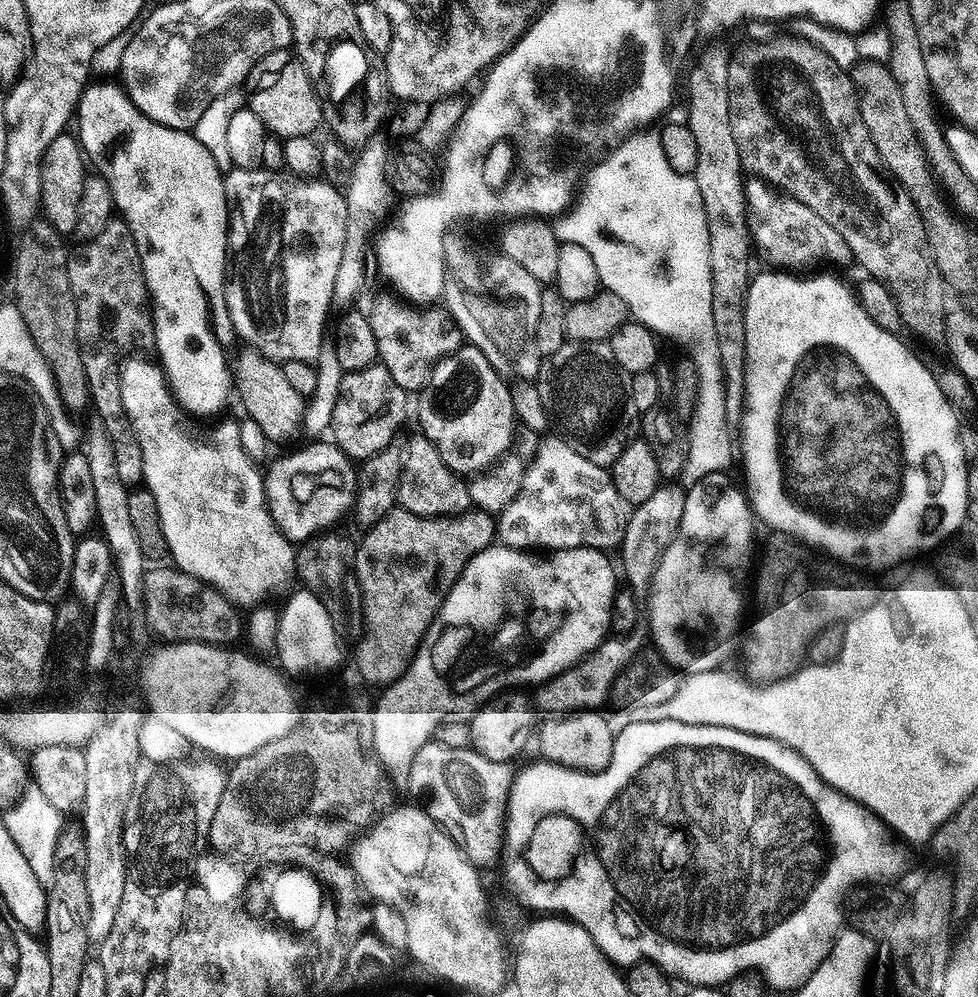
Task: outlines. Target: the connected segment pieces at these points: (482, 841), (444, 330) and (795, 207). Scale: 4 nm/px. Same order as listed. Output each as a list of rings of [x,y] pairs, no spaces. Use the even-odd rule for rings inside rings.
[[[429,742],[421,746],[410,766],[407,791],[416,796],[424,796],[422,807],[425,814],[468,855],[473,864],[483,866],[491,862],[495,852],[497,855],[498,845],[502,840],[508,789],[514,775],[512,767],[511,763],[490,762],[490,758],[478,754],[471,746],[455,748],[439,742]]]
[[[390,298],[377,299],[375,304],[378,310],[370,310],[370,319],[379,363],[383,364],[386,370],[390,370],[390,378],[394,378],[394,382],[398,382],[398,386],[402,386],[404,392],[419,393],[430,378],[432,365],[439,360],[445,360],[450,353],[457,352],[462,347],[465,343],[464,333],[444,306],[427,307],[422,310],[422,320],[420,318],[414,320],[413,309],[399,303],[390,308]]]
[[[748,178],[743,181],[744,198],[747,201],[747,215],[750,217],[750,236],[756,244],[776,264],[794,262],[797,258],[820,258],[827,255],[832,260],[852,260],[850,246],[826,222],[826,218],[818,218],[810,206],[798,202],[793,196],[785,196],[783,192],[771,187],[759,178]]]

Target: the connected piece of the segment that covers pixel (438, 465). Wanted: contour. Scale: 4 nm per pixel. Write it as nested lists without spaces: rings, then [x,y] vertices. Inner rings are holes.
[[[415,434],[403,445],[404,465],[400,475],[400,485],[396,491],[399,507],[415,516],[458,516],[469,511],[472,496],[468,484],[459,484],[457,473],[448,469],[442,456],[432,442],[423,434]]]

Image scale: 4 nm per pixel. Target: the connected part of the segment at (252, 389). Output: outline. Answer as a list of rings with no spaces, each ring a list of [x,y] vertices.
[[[244,346],[241,349],[236,360],[234,356],[234,363],[230,368],[235,395],[240,395],[246,416],[258,422],[267,439],[274,442],[288,435],[295,427],[296,429],[299,427],[304,415],[305,397],[300,396],[298,390],[292,389],[290,382],[286,382],[286,374],[282,374],[277,361],[267,360],[254,348]]]

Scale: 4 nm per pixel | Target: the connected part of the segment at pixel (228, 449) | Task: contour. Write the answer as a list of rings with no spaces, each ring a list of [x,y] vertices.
[[[132,354],[121,363],[120,366],[120,393],[122,394],[122,406],[124,414],[128,418],[128,426],[132,429],[132,435],[136,437],[138,446],[142,450],[142,462],[144,463],[143,483],[146,485],[148,492],[154,494],[154,502],[158,506],[158,518],[160,519],[160,529],[166,538],[168,547],[168,556],[171,563],[179,568],[181,572],[190,574],[198,578],[203,584],[210,584],[217,588],[223,596],[228,597],[233,604],[245,606],[252,604],[255,600],[266,595],[271,588],[276,588],[284,579],[287,578],[288,572],[294,568],[294,544],[293,541],[287,540],[278,530],[278,526],[272,521],[272,515],[268,512],[268,499],[264,496],[264,477],[261,469],[254,461],[247,456],[246,451],[239,442],[239,423],[234,419],[224,420],[221,424],[216,424],[213,428],[199,428],[195,424],[193,417],[180,407],[175,396],[172,395],[172,389],[168,386],[168,377],[164,375],[164,370],[155,359],[147,360],[144,354]]]

